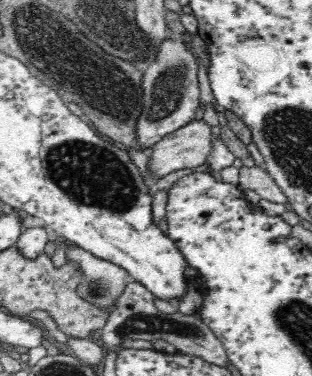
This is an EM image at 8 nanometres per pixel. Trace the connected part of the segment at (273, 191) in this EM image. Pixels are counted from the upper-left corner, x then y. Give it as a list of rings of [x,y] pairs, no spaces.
[[[243,165],[240,169],[240,183],[238,187],[242,191],[244,189],[255,191],[261,199],[271,203],[287,203],[286,195],[284,195],[280,187],[260,165],[255,165],[254,167]]]

